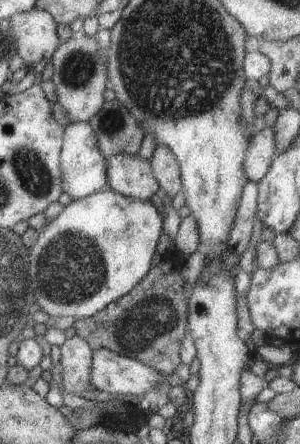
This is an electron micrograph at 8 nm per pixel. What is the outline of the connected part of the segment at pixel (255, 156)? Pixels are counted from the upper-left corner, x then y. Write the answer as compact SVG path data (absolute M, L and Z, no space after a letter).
M266 127L251 137L244 162L244 169L250 181L258 183L268 173L277 156L275 135L274 127Z

